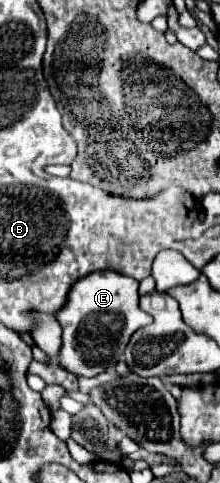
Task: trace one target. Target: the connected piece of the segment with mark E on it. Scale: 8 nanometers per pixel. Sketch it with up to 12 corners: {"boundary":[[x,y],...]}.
{"boundary":[[80,277],[56,313],[60,365],[96,377],[152,323],[138,281]]}

